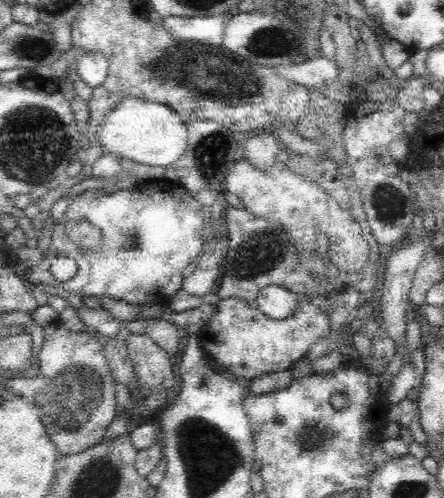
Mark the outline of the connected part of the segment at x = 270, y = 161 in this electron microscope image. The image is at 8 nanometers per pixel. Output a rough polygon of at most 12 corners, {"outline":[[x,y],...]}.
{"outline":[[259,132],[245,137],[243,156],[264,171],[276,162],[281,144]]}

